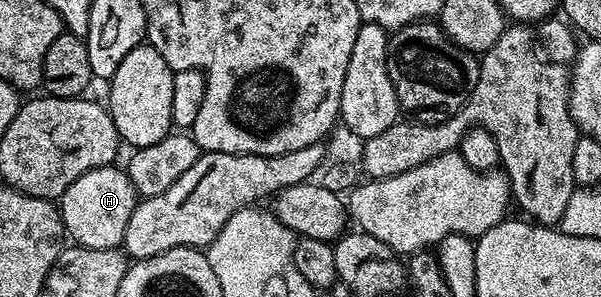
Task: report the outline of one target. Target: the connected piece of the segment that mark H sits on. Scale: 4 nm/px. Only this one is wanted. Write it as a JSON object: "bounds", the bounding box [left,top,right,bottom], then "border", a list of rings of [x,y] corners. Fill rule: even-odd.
{"bounds":[62,164,139,249],"border":[[[113,164],[90,169],[62,193],[62,228],[73,244],[83,245],[89,249],[119,248],[124,239],[124,231],[128,231],[128,219],[132,219],[132,211],[139,200],[125,168]]]}

